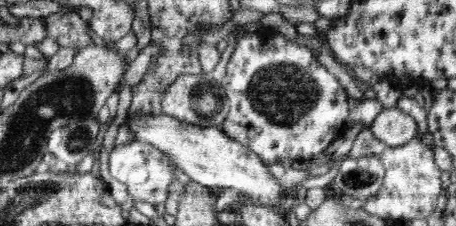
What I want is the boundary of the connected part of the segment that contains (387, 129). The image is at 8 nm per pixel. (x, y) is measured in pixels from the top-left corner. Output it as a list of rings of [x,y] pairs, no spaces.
[[[397,107],[383,109],[370,125],[372,134],[388,147],[404,146],[418,136],[417,123]]]

